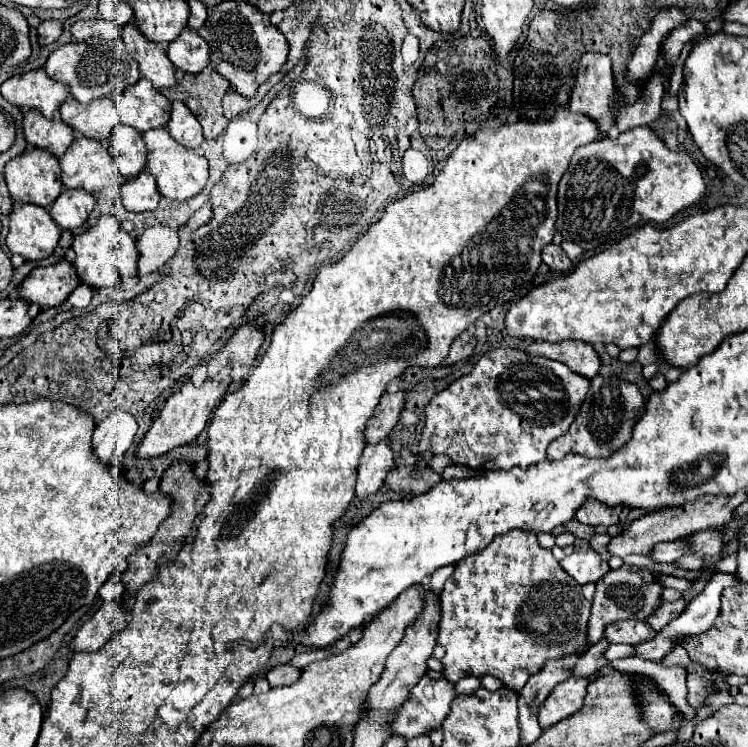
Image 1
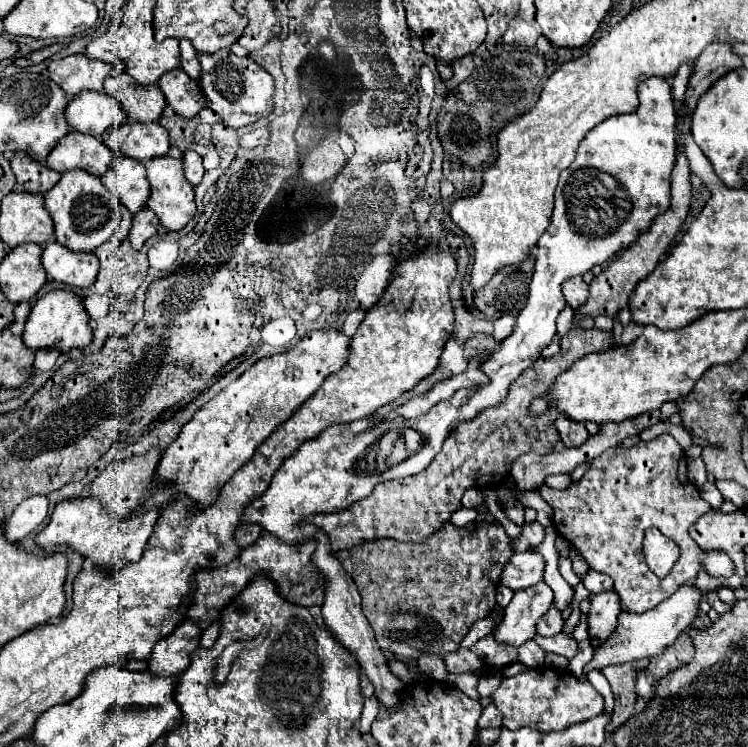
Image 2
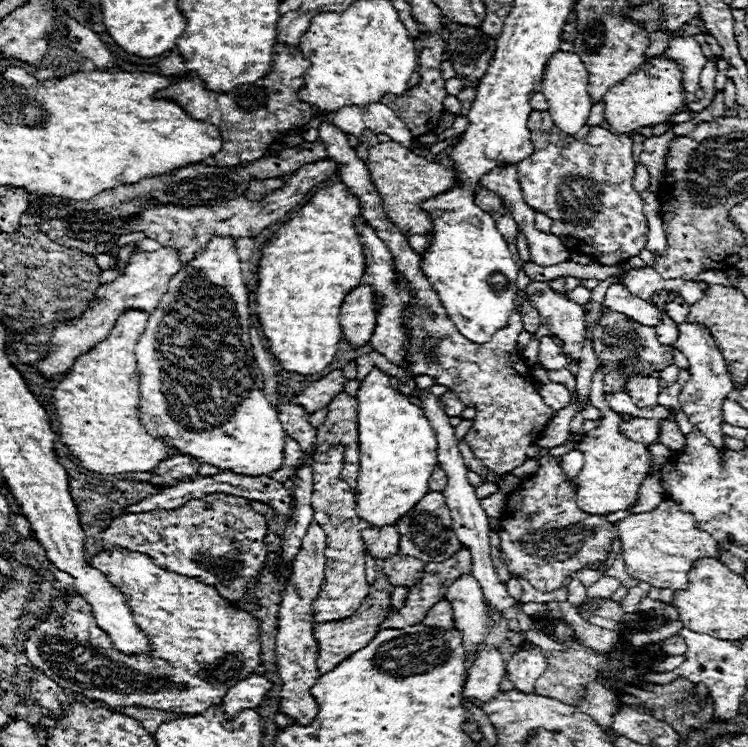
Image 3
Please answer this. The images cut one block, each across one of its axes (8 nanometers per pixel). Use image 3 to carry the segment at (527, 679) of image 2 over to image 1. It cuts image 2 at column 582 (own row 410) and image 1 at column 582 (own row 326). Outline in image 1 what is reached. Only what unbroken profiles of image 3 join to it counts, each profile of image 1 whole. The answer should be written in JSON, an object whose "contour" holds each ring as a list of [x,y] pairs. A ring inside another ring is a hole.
{"contour":[[[568,678],[554,686],[550,696],[540,706],[540,726],[550,728],[552,724],[576,714],[586,698],[586,688],[590,680],[588,678]]]}

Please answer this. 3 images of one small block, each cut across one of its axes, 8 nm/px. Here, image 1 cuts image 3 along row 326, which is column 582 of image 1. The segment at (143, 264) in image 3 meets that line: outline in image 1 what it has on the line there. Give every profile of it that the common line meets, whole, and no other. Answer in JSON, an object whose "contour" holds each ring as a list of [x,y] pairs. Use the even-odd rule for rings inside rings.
{"contour":[[[596,52],[582,54],[568,108],[572,112],[582,112],[594,118],[602,130],[602,136],[608,136],[608,130],[614,124],[610,110],[612,94],[614,94],[612,60]]]}

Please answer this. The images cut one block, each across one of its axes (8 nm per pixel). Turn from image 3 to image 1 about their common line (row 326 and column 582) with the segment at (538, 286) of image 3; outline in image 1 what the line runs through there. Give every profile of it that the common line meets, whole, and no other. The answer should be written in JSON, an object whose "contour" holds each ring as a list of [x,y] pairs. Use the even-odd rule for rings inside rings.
{"contour":[[[576,538],[574,554],[566,556],[564,560],[560,560],[560,566],[578,584],[598,582],[598,578],[604,576],[610,570],[610,566],[592,550],[588,540],[582,540],[582,538]]]}

